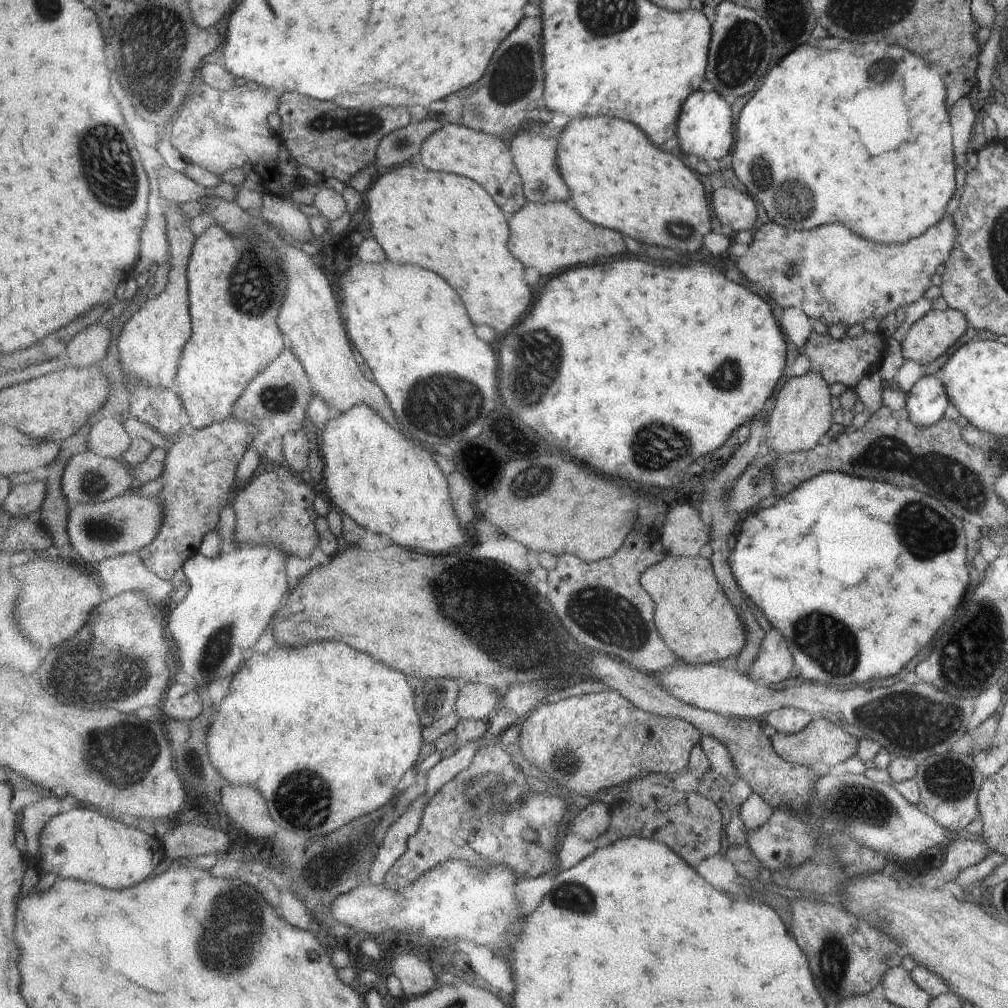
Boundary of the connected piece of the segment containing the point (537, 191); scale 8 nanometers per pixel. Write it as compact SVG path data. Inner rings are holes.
M520 131L508 139L515 166L524 182L526 197L534 203L570 202L571 192L566 180L561 176L556 163L558 139L544 137L528 131Z

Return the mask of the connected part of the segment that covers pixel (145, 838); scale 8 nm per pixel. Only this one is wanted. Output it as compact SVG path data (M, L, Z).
M87 808L61 813L47 823L35 863L41 872L120 891L147 880L166 858L166 848L161 839L137 828L129 828L109 816L103 818L97 810Z

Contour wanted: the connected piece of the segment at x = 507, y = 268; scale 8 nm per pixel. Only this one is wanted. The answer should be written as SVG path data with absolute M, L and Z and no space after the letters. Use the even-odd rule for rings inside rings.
M403 164L381 175L366 191L371 233L387 250L389 260L395 260L397 264L417 264L421 268L439 272L439 276L443 276L459 292L475 324L487 324L497 332L505 332L511 328L515 318L529 304L531 290L523 280L525 266L517 258L513 258L507 248L511 234L507 214L495 204L483 185L457 173L417 169Z

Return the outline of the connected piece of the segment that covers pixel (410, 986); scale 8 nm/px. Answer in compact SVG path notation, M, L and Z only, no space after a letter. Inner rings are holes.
M413 954L399 955L394 959L391 974L401 982L405 994L423 996L437 988L438 980L429 965Z

